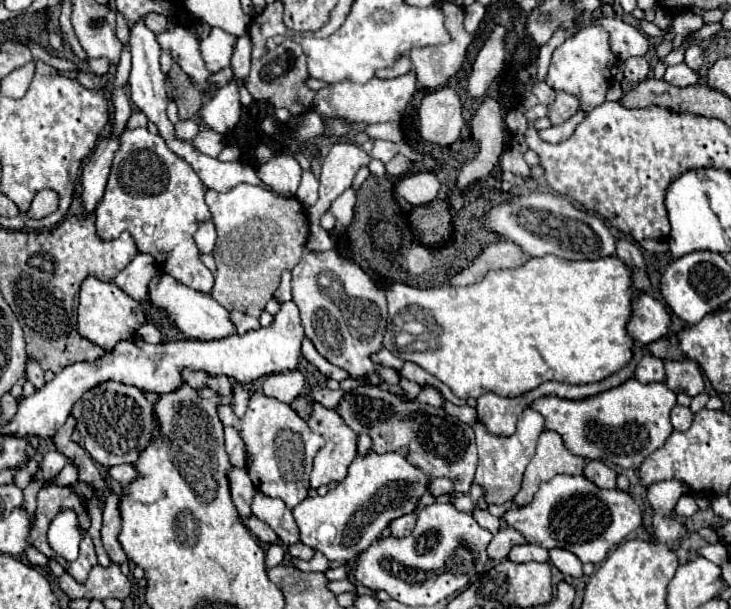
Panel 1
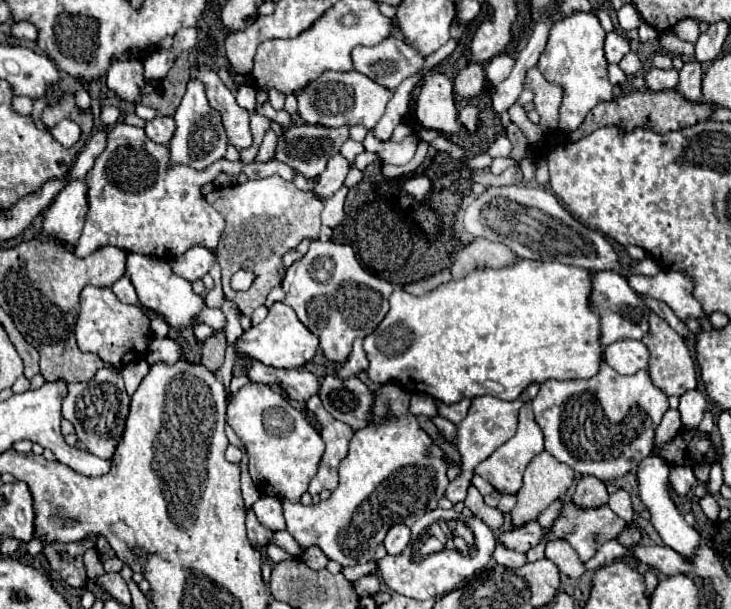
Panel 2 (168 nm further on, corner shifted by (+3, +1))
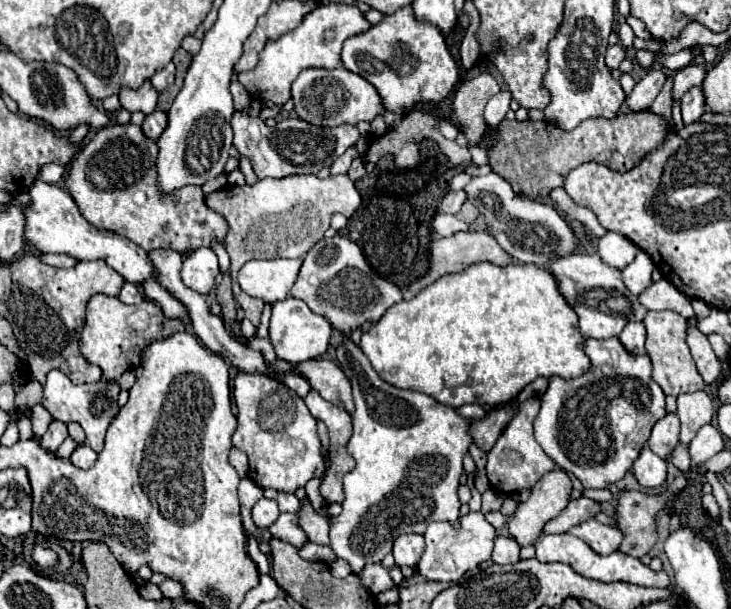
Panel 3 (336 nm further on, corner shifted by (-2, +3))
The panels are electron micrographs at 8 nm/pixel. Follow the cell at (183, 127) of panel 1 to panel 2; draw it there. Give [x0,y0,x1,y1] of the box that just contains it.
[145,115,175,145]

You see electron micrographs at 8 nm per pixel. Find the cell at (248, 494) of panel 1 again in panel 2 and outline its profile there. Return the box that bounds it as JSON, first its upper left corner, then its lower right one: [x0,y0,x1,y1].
[247,511,273,547]

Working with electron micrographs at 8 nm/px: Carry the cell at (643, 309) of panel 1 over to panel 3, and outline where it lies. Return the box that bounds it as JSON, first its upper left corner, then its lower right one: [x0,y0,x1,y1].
[548,253,648,339]

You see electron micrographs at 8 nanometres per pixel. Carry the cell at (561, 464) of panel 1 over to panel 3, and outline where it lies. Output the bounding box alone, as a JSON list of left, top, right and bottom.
[508,467,572,547]

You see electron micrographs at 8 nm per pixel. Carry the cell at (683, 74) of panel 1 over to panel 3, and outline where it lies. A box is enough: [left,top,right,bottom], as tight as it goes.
[626,69,666,111]

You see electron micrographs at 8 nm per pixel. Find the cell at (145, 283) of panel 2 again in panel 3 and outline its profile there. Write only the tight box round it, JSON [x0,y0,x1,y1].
[26,179,158,285]

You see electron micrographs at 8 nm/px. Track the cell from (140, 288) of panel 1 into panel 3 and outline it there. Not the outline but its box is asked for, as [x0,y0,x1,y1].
[118,283,144,305]

